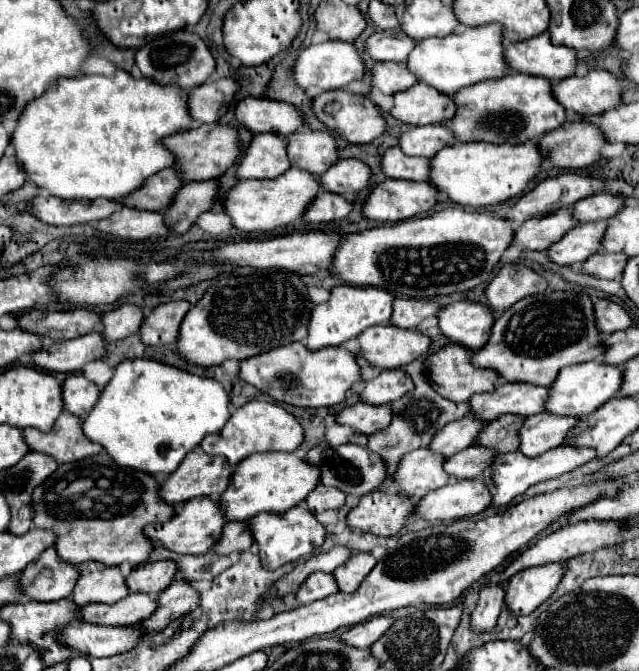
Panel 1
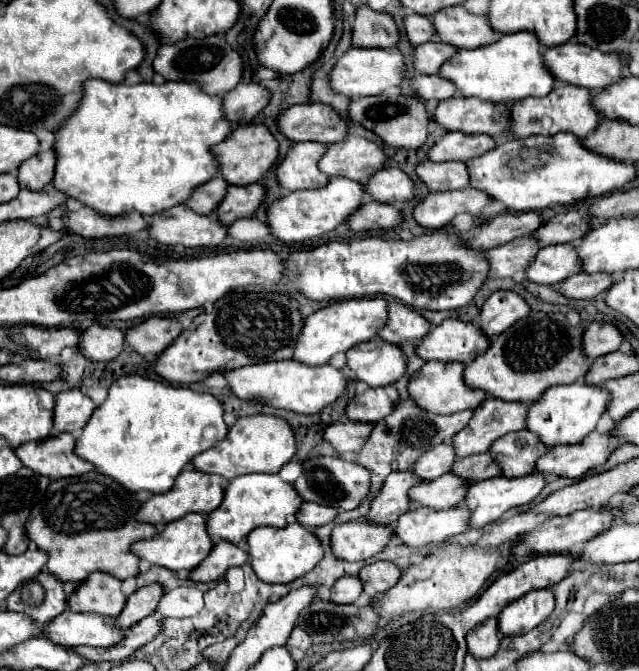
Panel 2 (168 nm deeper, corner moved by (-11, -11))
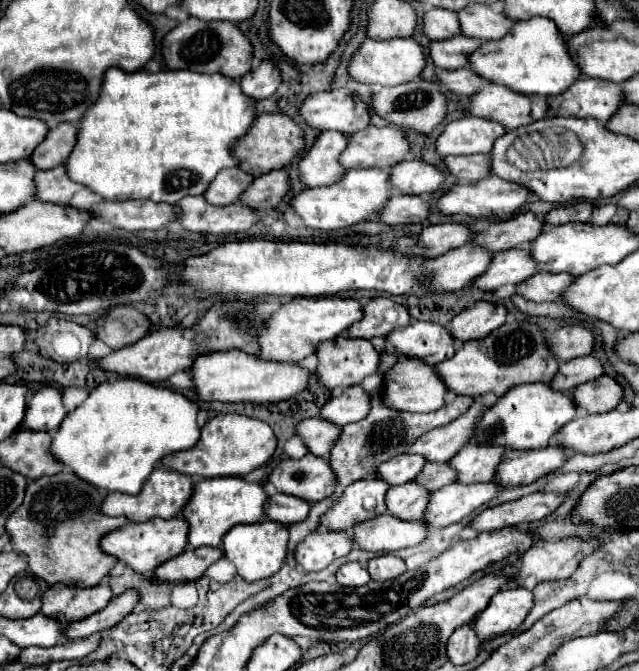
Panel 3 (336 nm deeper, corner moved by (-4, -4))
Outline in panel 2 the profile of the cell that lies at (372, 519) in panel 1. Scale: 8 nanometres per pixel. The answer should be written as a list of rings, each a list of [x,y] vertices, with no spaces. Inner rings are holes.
[[[355,520],[337,524],[331,532],[333,552],[337,558],[355,562],[355,560],[367,560],[375,554],[379,554],[389,540],[393,538],[393,528],[367,522],[367,520]]]

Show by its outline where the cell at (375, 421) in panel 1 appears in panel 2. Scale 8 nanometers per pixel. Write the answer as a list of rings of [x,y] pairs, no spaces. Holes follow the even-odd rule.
[[[335,422],[325,430],[325,440],[346,458],[355,460],[367,438],[371,436],[373,424],[367,422]]]

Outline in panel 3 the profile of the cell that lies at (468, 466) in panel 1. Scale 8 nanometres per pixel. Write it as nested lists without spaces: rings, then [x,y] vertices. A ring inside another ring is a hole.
[[[410,481],[386,491],[386,509],[390,515],[402,521],[418,521],[420,513],[424,513],[428,497],[430,493],[424,493],[424,489],[416,489],[416,485],[412,485]]]

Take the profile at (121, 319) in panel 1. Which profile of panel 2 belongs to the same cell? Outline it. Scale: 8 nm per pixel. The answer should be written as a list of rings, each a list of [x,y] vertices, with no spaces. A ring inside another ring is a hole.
[[[93,324],[91,328],[85,328],[81,332],[79,348],[91,360],[109,362],[127,348],[125,330],[119,330],[113,326],[103,326],[103,324]]]

